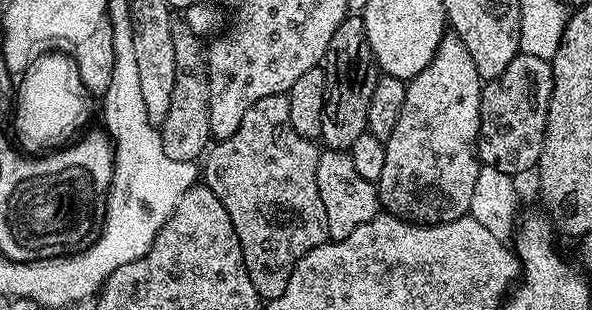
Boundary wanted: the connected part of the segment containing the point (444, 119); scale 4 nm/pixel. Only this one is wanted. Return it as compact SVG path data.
M451 30L439 42L431 62L415 78L405 85L403 110L399 122L391 130L391 138L385 141L387 159L383 174L376 180L377 197L388 215L397 216L411 224L442 224L455 222L469 215L471 194L475 194L475 178L479 178L482 162L477 155L479 138L479 102L483 81L467 46Z

